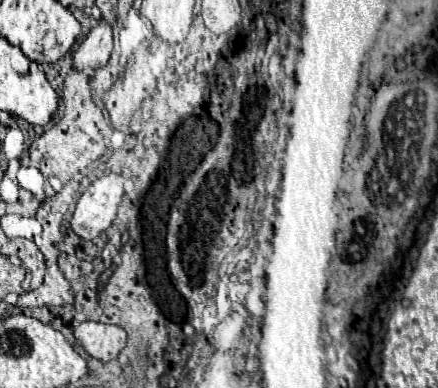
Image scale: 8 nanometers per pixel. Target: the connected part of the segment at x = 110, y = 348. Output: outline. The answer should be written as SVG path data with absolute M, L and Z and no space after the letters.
M83 322L73 330L81 348L101 362L111 362L125 348L127 334L121 326L103 322Z

